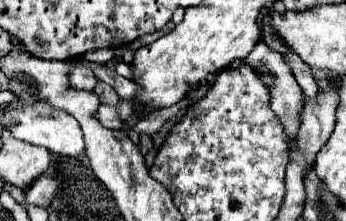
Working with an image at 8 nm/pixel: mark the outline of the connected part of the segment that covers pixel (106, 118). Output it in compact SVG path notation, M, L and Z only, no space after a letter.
M101 105L101 107L97 107L97 121L101 121L101 125L107 127L107 129L119 129L119 127L123 125L123 123L119 121L119 117L117 117L115 107L111 107L111 105Z

